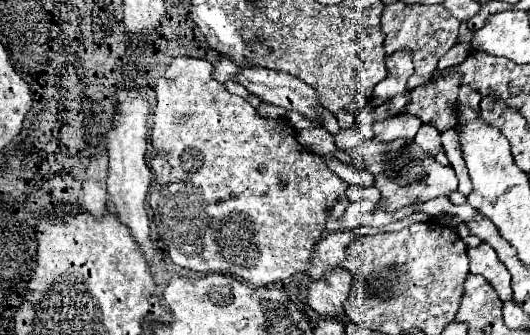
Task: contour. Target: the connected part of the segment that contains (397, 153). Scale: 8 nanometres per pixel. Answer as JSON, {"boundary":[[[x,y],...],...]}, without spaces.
{"boundary":[[[376,138],[362,142],[354,148],[354,168],[360,170],[360,162],[366,170],[374,174],[374,186],[380,190],[380,200],[376,210],[396,212],[410,204],[422,204],[432,198],[450,196],[458,188],[458,178],[450,166],[438,164],[430,154],[426,154],[416,142],[380,142]]]}

